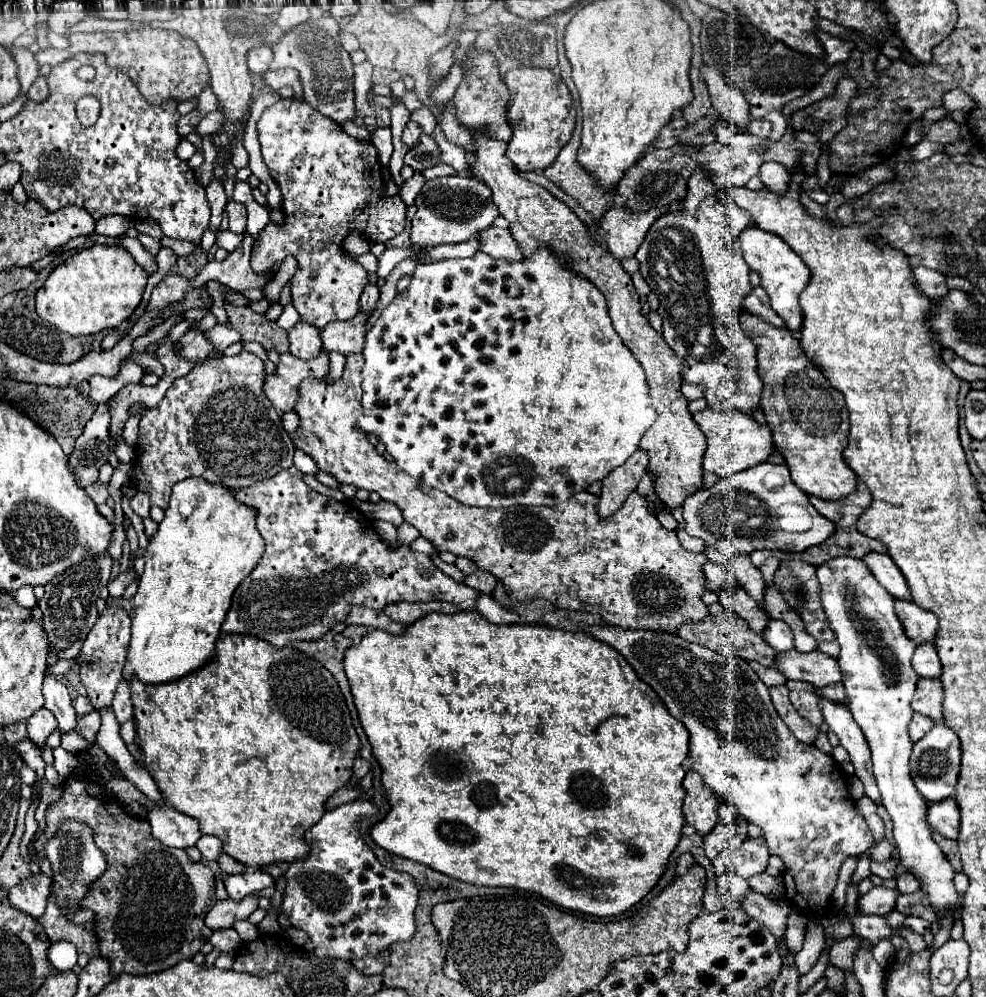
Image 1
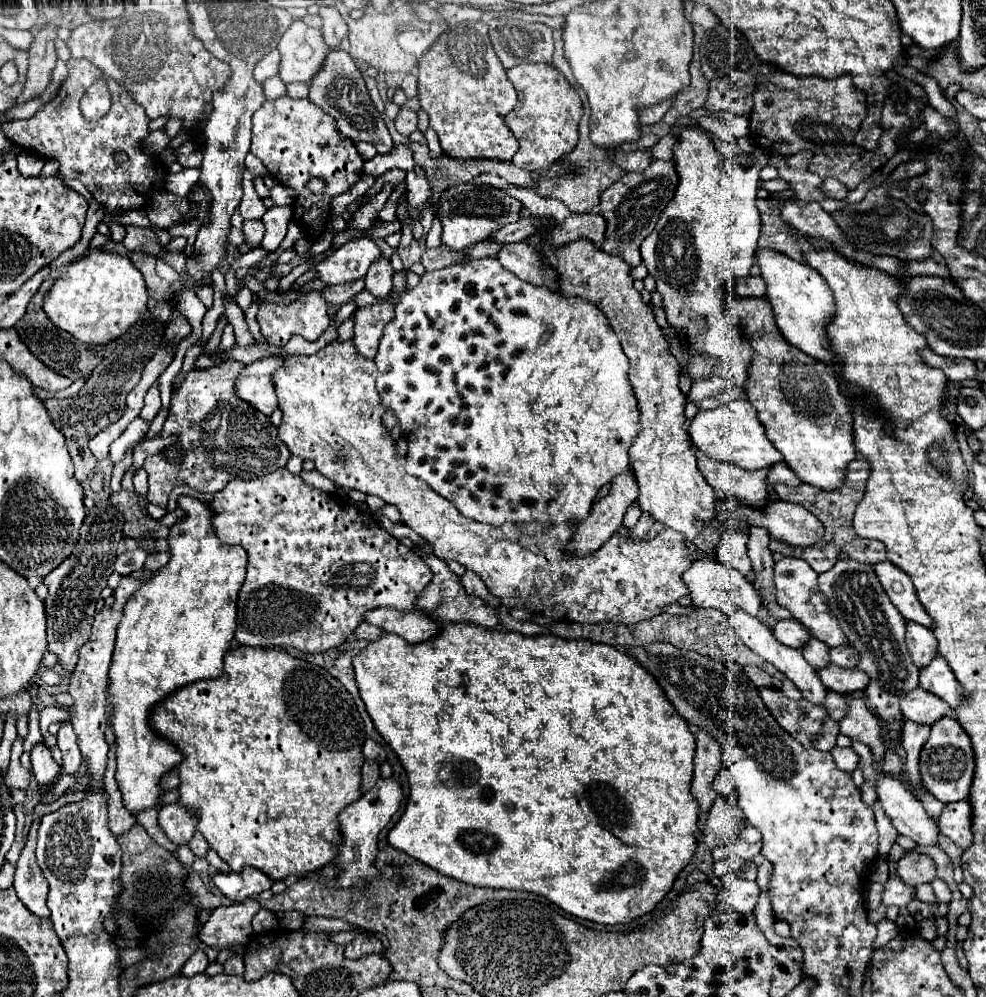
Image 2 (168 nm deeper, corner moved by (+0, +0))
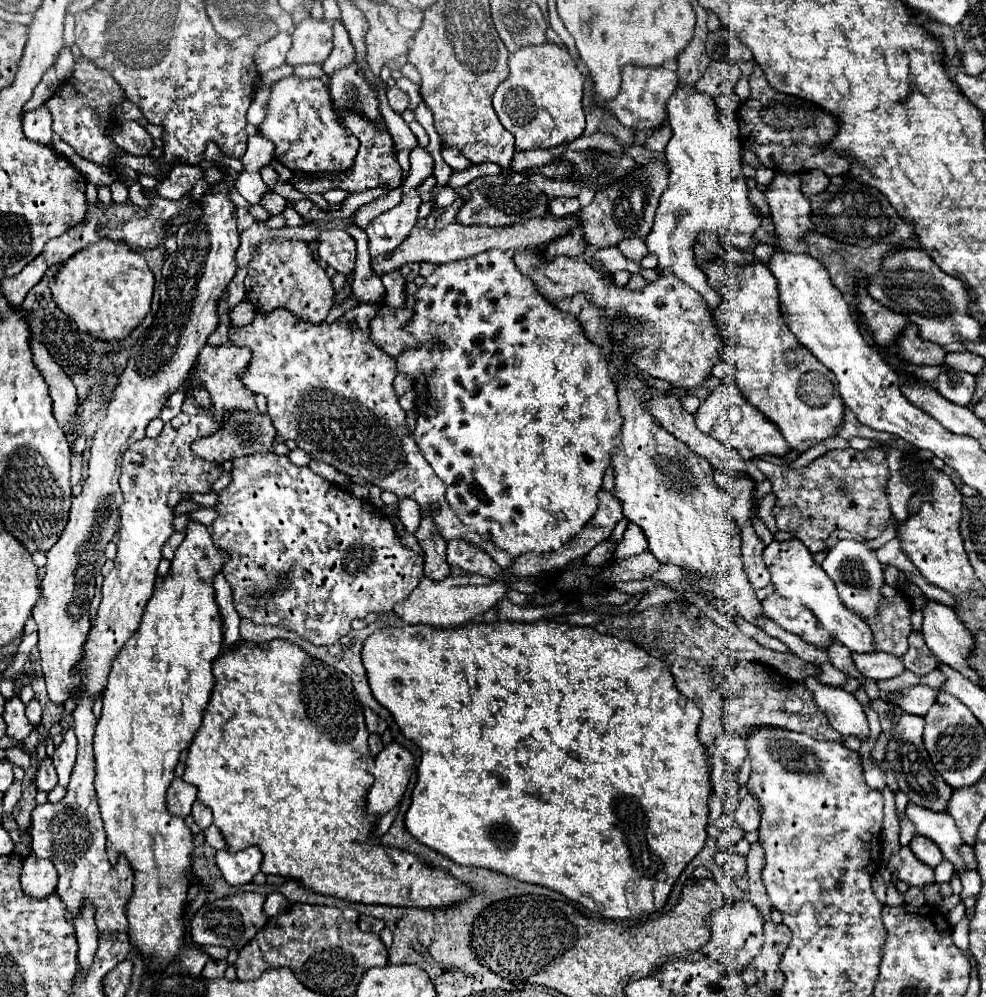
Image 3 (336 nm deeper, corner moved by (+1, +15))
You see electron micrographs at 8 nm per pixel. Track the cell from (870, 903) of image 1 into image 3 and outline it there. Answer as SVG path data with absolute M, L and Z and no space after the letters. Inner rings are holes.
M901 848L887 864L889 872L897 872L899 880L909 886L925 886L935 882L935 870L923 864L909 848Z

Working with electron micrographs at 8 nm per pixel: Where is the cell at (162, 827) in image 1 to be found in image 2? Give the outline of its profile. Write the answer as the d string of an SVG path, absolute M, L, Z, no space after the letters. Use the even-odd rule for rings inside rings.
M178 803L160 807L158 825L166 833L166 837L176 845L186 845L194 837L196 823L198 821L192 815L188 815L188 811Z

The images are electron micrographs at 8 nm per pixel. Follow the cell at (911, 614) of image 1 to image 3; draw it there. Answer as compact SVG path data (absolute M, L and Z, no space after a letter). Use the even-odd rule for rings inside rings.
M911 632L909 636L909 650L903 656L903 664L907 670L911 670L917 676L929 674L937 668L937 660L931 656L929 648L925 648L921 632Z

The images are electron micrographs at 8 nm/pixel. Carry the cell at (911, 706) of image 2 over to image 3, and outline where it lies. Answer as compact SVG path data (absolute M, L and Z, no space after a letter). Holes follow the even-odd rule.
M913 686L913 688L901 690L897 694L889 694L887 698L889 698L889 702L897 704L907 714L925 716L937 698L937 692L929 686Z

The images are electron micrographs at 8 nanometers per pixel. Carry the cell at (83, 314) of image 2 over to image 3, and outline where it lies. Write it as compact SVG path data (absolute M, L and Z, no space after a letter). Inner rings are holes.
M101 240L73 254L69 260L65 260L65 264L59 268L59 274L55 276L55 284L51 284L51 292L55 304L77 324L77 328L93 334L99 340L113 342L113 340L125 340L141 324L141 320L151 308L153 286L155 286L155 276L141 254L133 252L127 244Z

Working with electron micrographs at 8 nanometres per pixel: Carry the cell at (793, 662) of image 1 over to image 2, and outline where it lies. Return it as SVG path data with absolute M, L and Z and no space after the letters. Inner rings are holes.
M828 663L826 667L818 669L818 677L828 689L840 691L840 693L860 691L862 687L866 687L866 675L862 675L862 671L844 669L844 667L838 667L834 663Z

